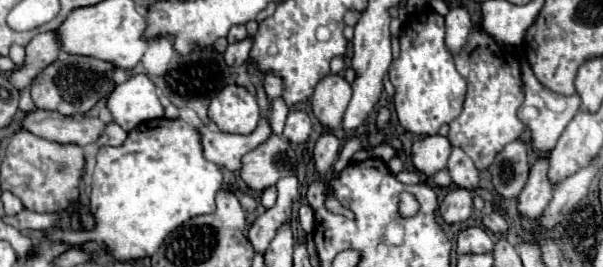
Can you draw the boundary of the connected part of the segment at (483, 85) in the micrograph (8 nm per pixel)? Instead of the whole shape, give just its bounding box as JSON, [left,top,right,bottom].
[448,27,526,169]

